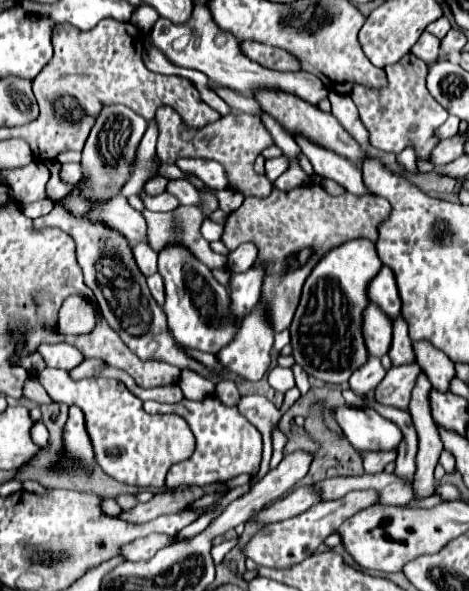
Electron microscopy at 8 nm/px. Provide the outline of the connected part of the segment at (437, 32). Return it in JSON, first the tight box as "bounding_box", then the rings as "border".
{"bounding_box":[425,17,451,37],"border":[[[439,17],[437,21],[433,21],[433,25],[429,25],[429,29],[425,29],[425,31],[429,31],[429,33],[433,33],[435,37],[445,37],[447,35],[447,31],[451,29],[451,25],[449,25],[449,21],[445,19],[445,17]]]}

